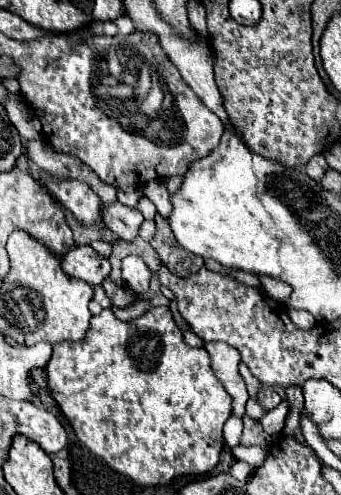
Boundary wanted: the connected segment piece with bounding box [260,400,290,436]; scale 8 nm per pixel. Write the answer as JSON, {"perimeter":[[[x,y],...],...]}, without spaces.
{"perimeter":[[[282,400],[272,412],[267,412],[260,419],[264,431],[272,434],[272,436],[274,436],[276,432],[280,432],[280,430],[276,430],[276,428],[284,428],[284,426],[286,426],[286,416],[288,416],[288,412],[290,412],[290,404],[288,404],[288,400]]]}

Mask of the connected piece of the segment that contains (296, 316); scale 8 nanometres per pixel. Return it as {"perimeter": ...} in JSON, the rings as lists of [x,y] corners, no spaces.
{"perimeter":[[[290,310],[288,316],[294,322],[294,326],[302,328],[302,330],[310,330],[316,324],[314,316],[310,316],[310,312],[306,312],[306,310]]]}

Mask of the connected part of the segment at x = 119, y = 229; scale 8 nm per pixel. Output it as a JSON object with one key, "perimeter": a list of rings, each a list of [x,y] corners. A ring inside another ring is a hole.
{"perimeter":[[[114,202],[114,204],[102,204],[102,218],[104,218],[104,224],[116,232],[120,238],[124,240],[134,240],[138,236],[138,228],[140,224],[144,222],[142,214],[138,210],[132,210],[120,202]]]}

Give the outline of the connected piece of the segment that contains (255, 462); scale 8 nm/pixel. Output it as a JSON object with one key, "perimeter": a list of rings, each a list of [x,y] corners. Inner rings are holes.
{"perimeter":[[[236,446],[232,448],[236,460],[246,460],[253,468],[258,468],[266,458],[266,448],[259,446]]]}

